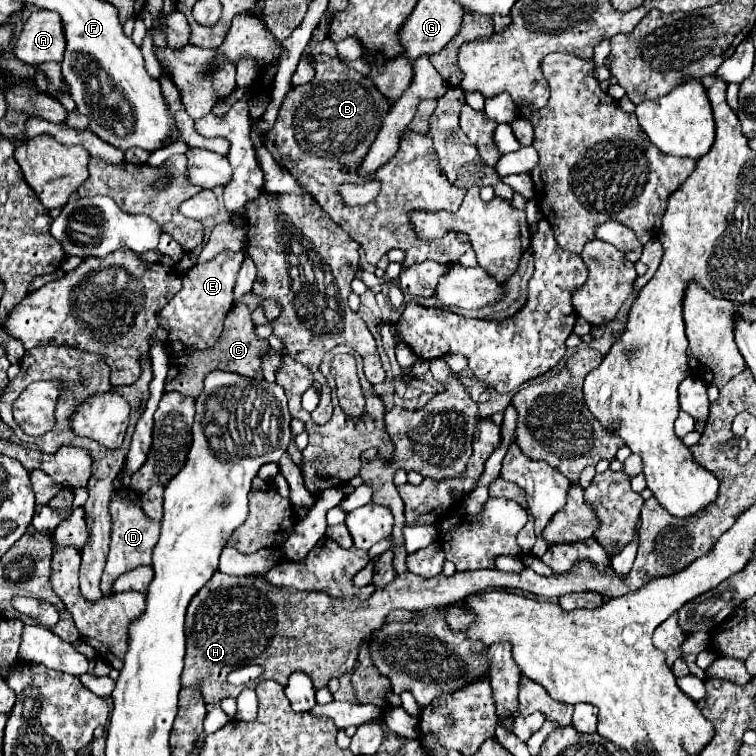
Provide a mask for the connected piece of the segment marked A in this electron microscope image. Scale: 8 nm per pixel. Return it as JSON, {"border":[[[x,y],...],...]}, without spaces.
{"border":[[[34,11],[14,45],[14,55],[26,65],[62,61],[66,47],[60,15],[54,11]]]}

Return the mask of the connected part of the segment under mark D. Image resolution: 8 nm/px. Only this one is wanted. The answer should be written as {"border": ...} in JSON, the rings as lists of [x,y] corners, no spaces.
{"border":[[[128,487],[114,489],[114,495],[112,495],[112,545],[110,545],[106,569],[102,575],[102,585],[100,585],[104,595],[112,595],[112,583],[122,573],[132,571],[140,565],[150,565],[150,557],[152,557],[152,549],[158,541],[158,533],[160,533],[160,523],[146,519],[146,515],[142,513],[142,507],[140,507],[138,493],[130,491]]]}

